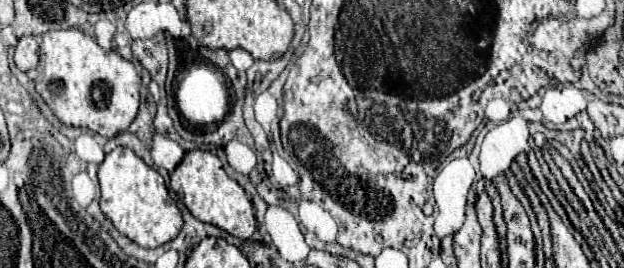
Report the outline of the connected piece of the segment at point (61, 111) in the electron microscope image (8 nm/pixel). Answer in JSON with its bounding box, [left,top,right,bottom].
[35,30,141,138]

